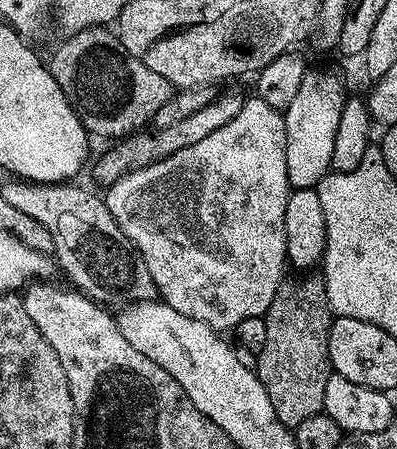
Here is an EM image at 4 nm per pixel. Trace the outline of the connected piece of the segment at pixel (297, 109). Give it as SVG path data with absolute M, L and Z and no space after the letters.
M305 70L298 94L283 112L286 125L286 173L289 188L310 187L329 174L331 154L334 153L334 137L337 134L338 119L346 98L346 91L336 75L328 71Z

